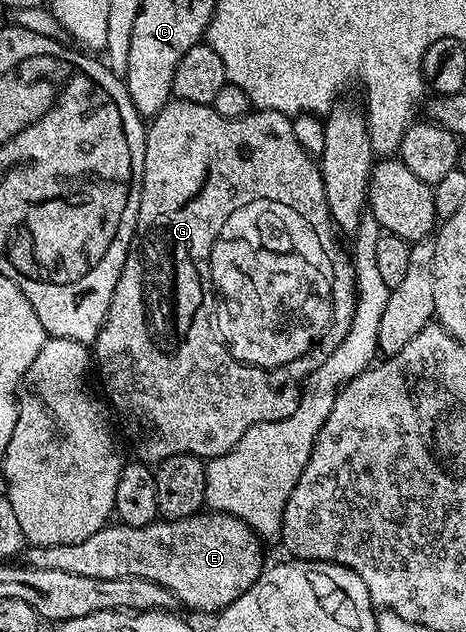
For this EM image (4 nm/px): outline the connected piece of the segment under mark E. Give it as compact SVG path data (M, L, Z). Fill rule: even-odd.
M199 512L175 522L155 520L147 526L123 526L107 524L92 532L88 540L76 544L52 544L51 546L27 545L24 550L25 565L32 568L52 568L56 572L76 572L76 576L96 576L96 580L113 578L147 578L174 593L175 599L190 610L203 610L209 616L217 615L232 600L239 598L264 569L262 562L263 539L258 537L244 520L231 514Z

